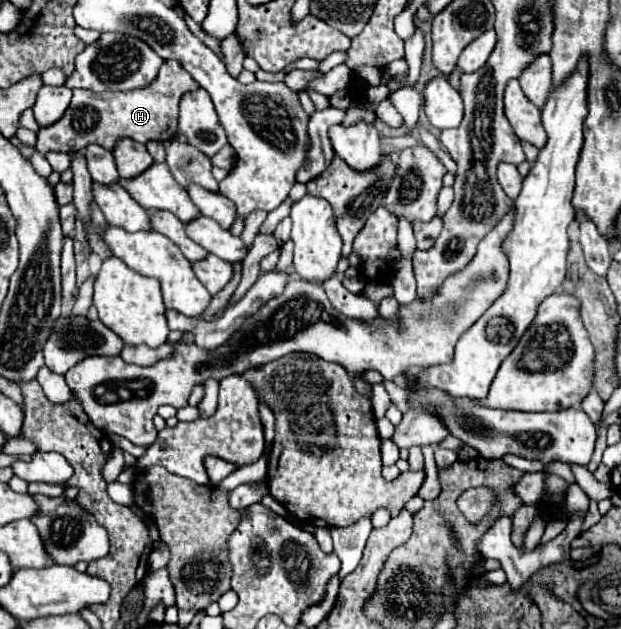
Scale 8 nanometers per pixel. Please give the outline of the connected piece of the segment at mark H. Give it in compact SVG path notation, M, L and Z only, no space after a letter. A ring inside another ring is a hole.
M175 59L163 61L157 79L145 89L135 89L127 93L93 93L73 89L71 105L65 115L55 121L55 125L43 127L37 133L35 149L39 153L47 151L81 151L91 143L97 143L109 151L117 145L119 139L127 137L137 143L147 141L167 141L175 137L177 117L179 117L179 101L187 91L195 91L197 81L179 65Z

